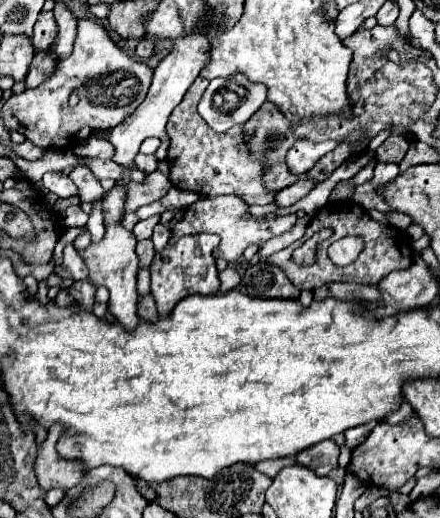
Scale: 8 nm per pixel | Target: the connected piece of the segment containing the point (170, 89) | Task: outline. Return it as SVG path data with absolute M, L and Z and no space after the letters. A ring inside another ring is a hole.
M202 33L186 35L184 39L178 39L174 43L172 51L160 61L160 65L154 71L152 85L150 85L150 91L148 91L144 103L140 103L138 109L130 117L126 117L120 125L104 131L104 139L108 139L116 149L116 155L114 155L116 163L126 165L126 167L134 167L134 155L138 153L138 145L146 137L159 137L161 139L161 145L157 149L155 156L159 161L166 159L170 144L166 133L168 117L174 111L174 107L182 101L184 93L194 83L194 79L200 75L200 69L208 61L208 51L210 51L210 35L202 35Z

